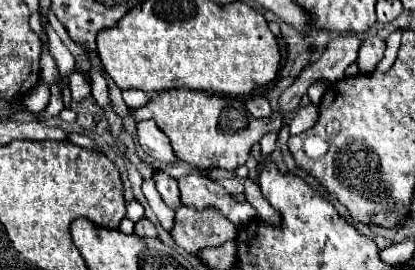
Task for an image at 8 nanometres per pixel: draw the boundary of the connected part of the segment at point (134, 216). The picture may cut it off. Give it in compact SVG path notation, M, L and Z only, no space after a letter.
M133 200L130 203L126 204L126 210L126 217L131 219L135 223L145 215L144 208L137 200Z

